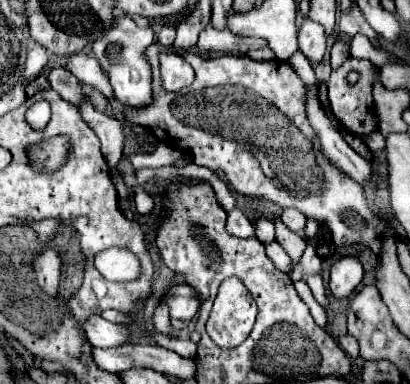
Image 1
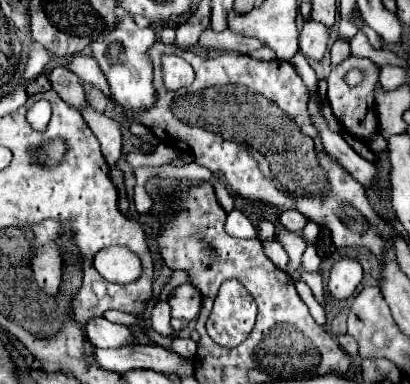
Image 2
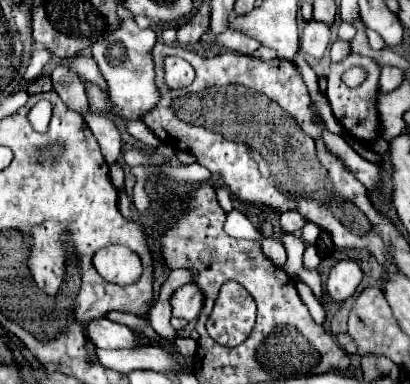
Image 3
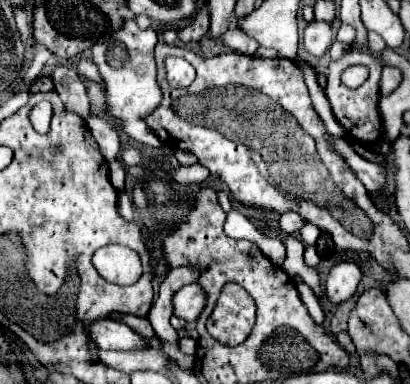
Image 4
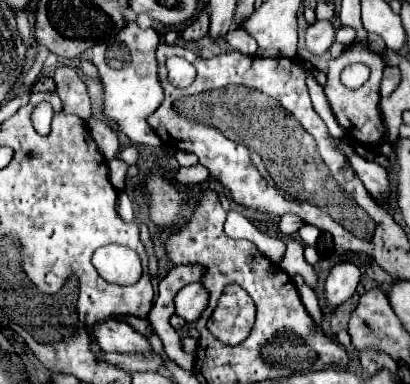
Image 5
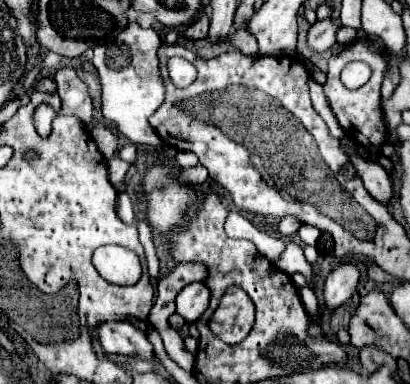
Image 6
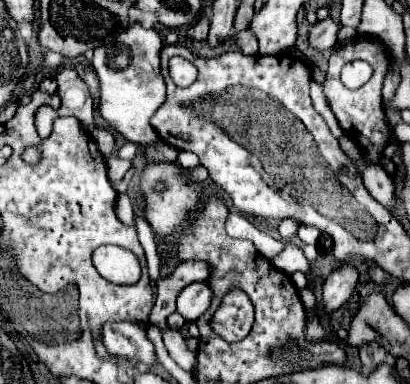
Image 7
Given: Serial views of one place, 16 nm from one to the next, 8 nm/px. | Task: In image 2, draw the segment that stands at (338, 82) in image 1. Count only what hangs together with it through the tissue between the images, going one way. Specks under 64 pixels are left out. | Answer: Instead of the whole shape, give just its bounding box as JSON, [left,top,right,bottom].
[328,56,380,138]

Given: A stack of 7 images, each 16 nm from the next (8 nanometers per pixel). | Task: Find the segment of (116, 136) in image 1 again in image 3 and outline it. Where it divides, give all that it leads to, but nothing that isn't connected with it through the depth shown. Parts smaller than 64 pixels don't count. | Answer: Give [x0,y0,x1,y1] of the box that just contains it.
[84,108,120,164]

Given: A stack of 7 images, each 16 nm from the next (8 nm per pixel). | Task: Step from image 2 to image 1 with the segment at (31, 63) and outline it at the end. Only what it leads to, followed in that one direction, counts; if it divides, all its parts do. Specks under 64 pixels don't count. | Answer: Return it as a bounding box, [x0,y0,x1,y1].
[24,44,48,80]

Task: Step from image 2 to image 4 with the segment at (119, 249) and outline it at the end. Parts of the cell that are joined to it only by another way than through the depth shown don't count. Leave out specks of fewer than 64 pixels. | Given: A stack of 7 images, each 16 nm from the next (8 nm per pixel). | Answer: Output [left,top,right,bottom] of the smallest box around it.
[92,245,143,286]

